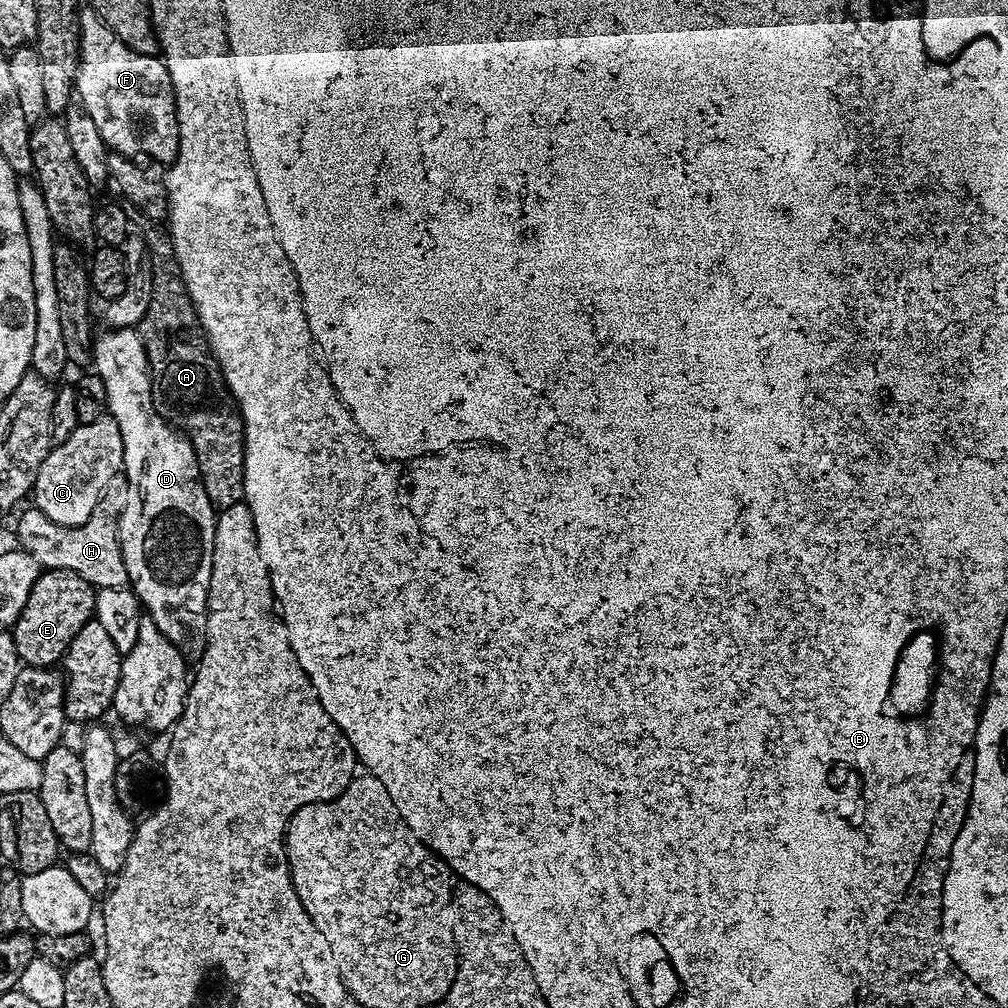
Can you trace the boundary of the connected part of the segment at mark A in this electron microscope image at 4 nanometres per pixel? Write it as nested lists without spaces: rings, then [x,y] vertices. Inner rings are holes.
[[[148,227],[152,228],[145,230],[142,243],[150,261],[152,299],[148,301],[148,309],[139,322],[138,331],[146,350],[148,368],[152,372],[152,401],[156,413],[177,432],[183,432],[184,437],[192,443],[200,467],[200,481],[204,483],[206,494],[213,506],[223,510],[241,503],[244,494],[244,423],[240,421],[237,405],[224,386],[220,368],[208,350],[208,342],[204,339],[192,299],[184,289],[184,281],[180,278],[180,268],[176,265],[176,255],[172,249],[172,238],[163,227]]]

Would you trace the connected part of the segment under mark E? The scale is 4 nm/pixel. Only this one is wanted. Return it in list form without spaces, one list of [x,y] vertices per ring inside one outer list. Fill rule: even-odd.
[[[50,568],[41,571],[30,590],[30,596],[26,598],[26,606],[22,606],[16,623],[10,628],[12,641],[21,661],[34,668],[52,668],[59,665],[63,661],[64,651],[70,646],[74,634],[78,634],[78,630],[82,630],[82,626],[86,626],[86,622],[93,619],[96,610],[96,594],[97,589],[89,580],[70,570]]]

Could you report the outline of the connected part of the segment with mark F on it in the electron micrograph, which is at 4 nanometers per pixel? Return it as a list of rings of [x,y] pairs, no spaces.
[[[83,7],[77,15],[80,30],[79,70],[74,85],[79,103],[98,128],[103,142],[112,152],[133,158],[142,154],[152,160],[175,160],[180,145],[177,126],[176,96],[170,82],[169,70],[161,57],[142,55],[126,46],[90,7]]]

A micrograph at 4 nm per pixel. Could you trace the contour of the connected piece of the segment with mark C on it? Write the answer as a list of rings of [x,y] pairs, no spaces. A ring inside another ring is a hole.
[[[103,414],[94,422],[79,424],[74,434],[66,442],[55,445],[42,462],[34,489],[34,506],[50,522],[63,528],[77,528],[94,514],[94,506],[110,478],[121,475],[123,466],[122,433],[112,416]]]

